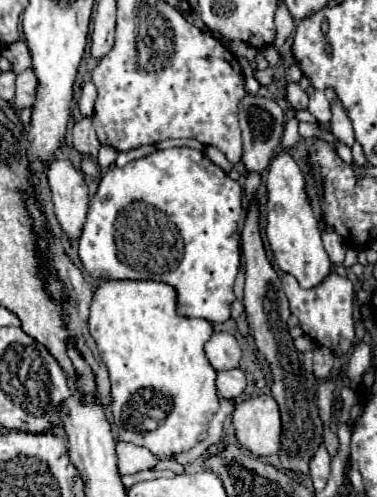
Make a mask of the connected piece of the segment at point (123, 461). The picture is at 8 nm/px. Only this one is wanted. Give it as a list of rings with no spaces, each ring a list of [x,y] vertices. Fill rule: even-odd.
[[[126,441],[116,443],[116,457],[118,457],[118,473],[120,475],[152,469],[160,461],[160,457],[150,453],[148,449],[138,447],[134,443],[126,443]]]

